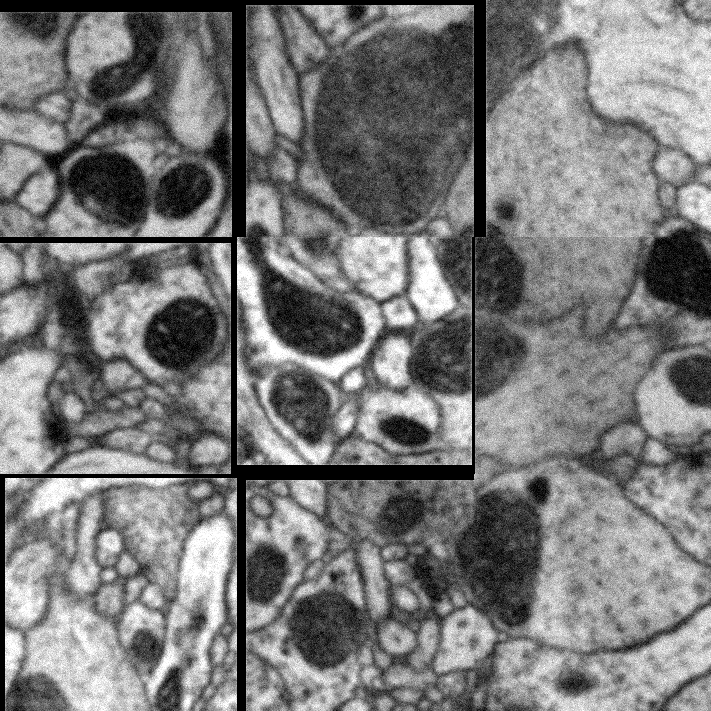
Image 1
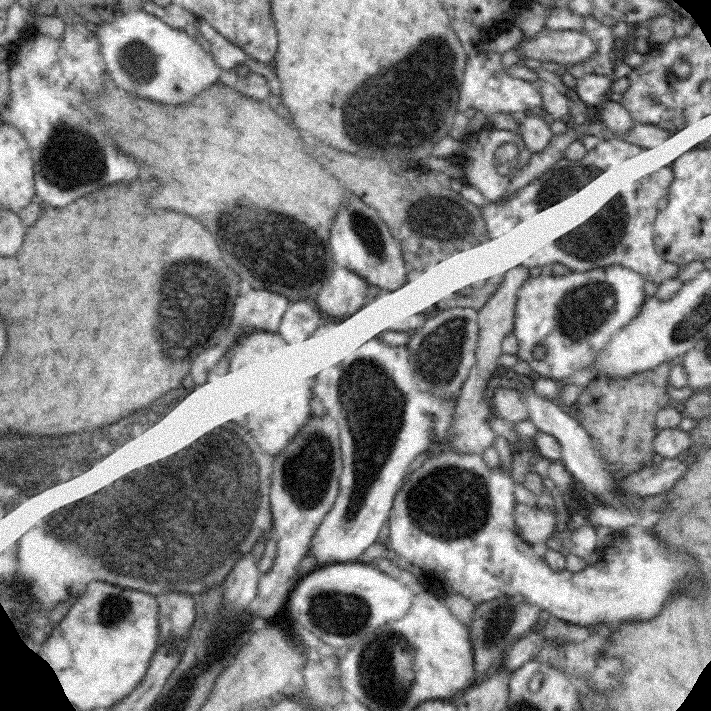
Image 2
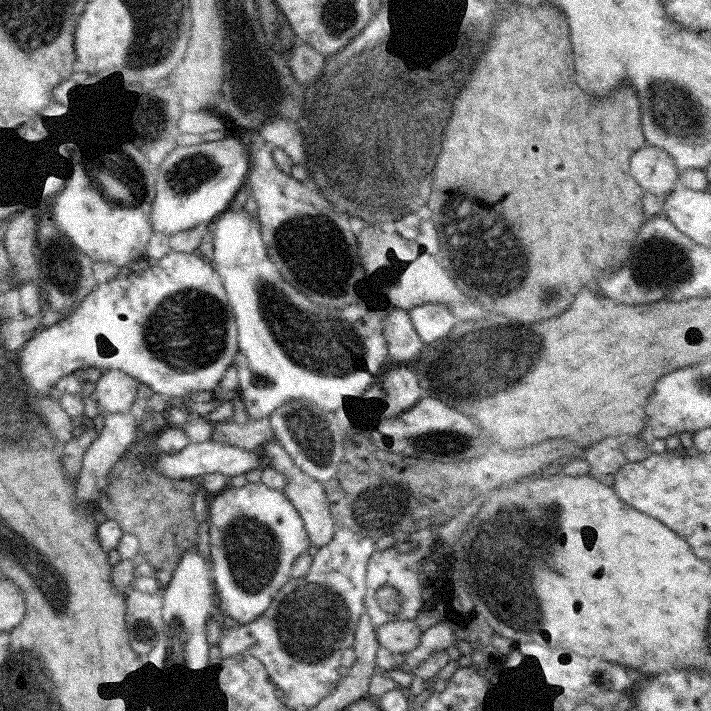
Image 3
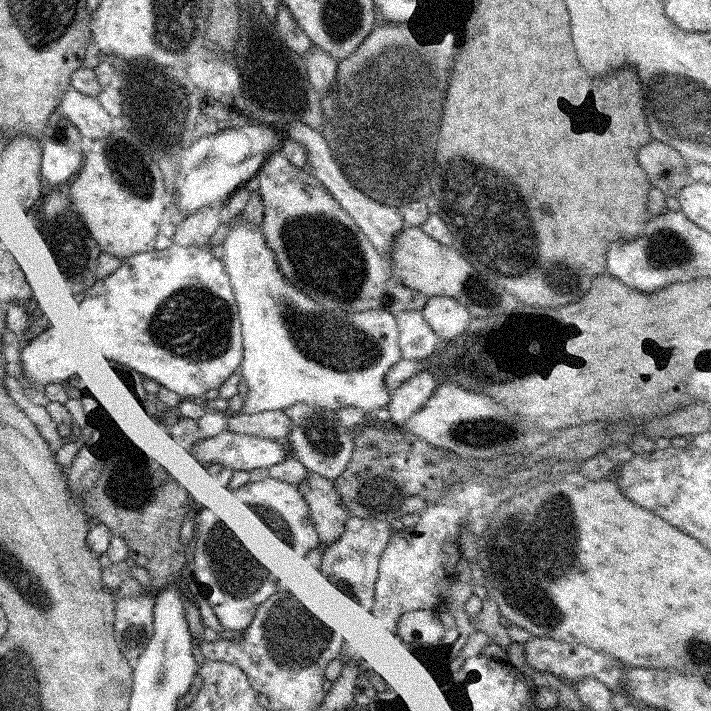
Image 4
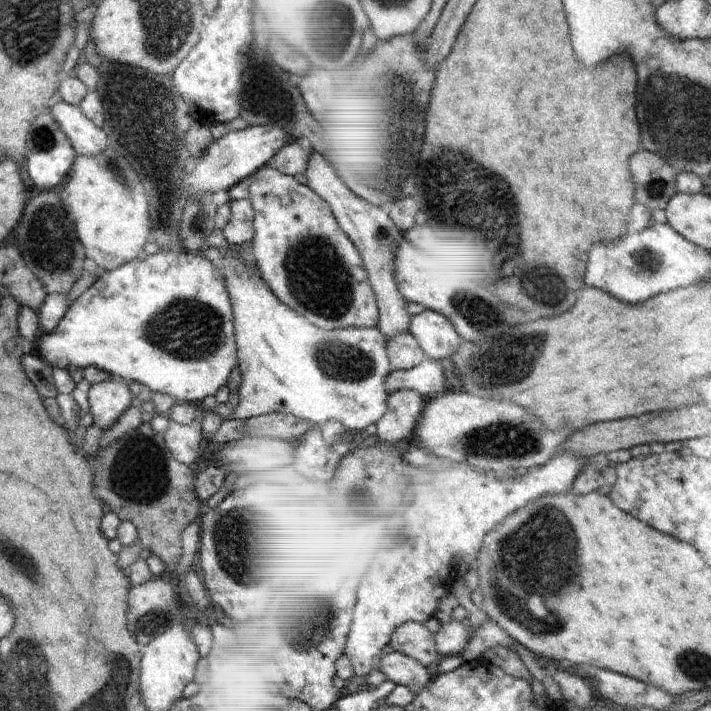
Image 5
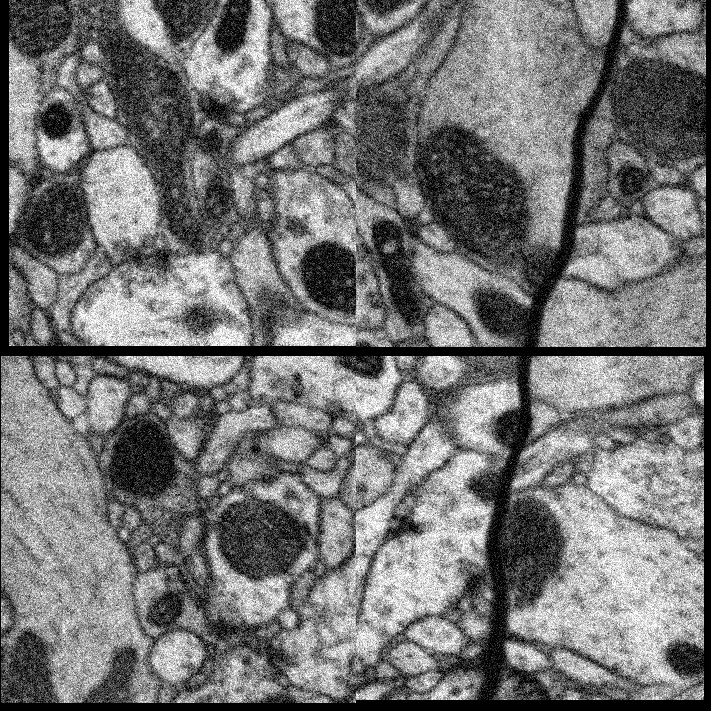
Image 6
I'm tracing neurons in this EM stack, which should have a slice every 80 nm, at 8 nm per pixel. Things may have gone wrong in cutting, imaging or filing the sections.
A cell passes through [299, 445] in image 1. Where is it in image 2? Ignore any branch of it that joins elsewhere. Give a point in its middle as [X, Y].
[441, 355]

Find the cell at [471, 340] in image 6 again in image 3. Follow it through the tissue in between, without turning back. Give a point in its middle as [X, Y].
[433, 323]

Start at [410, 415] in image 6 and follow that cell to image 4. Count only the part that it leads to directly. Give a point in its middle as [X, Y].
[414, 393]

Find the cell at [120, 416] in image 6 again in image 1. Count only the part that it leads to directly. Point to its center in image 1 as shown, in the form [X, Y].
[118, 375]

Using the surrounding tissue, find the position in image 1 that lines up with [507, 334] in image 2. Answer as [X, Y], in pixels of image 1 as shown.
[291, 492]

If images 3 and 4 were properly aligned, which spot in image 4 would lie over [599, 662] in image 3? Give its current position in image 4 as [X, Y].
[610, 653]

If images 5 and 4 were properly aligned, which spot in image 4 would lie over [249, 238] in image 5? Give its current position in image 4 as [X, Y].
[257, 232]

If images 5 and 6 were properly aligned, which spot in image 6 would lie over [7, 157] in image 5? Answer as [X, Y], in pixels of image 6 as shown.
[18, 148]

